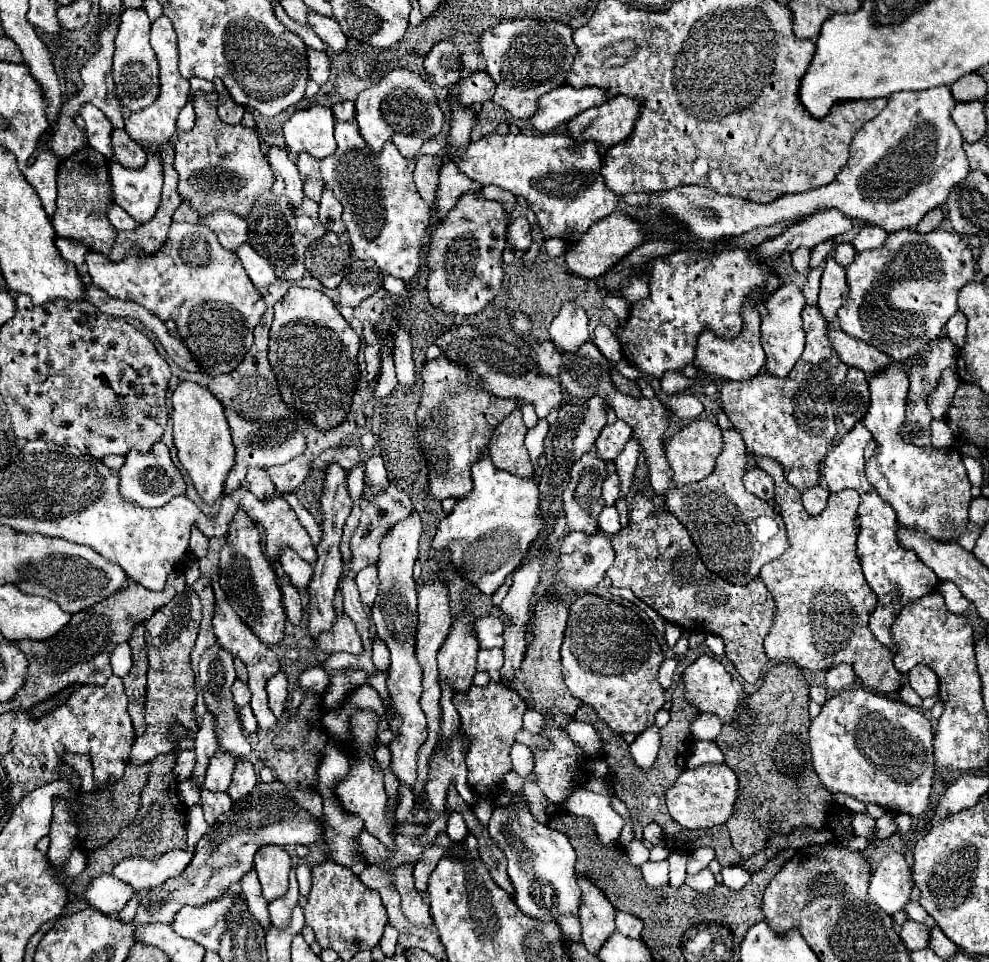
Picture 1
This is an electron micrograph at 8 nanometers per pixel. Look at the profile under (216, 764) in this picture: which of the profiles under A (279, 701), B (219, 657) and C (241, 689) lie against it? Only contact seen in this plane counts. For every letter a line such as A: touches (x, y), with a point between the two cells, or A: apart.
A: apart
B: touches (225, 753)
C: apart

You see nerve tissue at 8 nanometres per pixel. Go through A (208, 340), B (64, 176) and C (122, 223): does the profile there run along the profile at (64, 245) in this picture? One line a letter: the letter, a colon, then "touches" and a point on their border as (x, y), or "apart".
A: touches (84, 259)
B: touches (76, 240)
C: apart

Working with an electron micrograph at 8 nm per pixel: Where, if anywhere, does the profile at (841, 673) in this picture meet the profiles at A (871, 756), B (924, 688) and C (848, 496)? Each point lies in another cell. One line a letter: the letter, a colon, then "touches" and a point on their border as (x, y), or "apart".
A: touches (838, 692)
B: apart
C: touches (850, 666)

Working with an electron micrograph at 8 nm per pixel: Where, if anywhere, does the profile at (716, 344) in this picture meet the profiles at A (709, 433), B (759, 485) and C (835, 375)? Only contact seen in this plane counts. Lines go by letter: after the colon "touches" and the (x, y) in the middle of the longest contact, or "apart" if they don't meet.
A: apart
B: apart
C: touches (741, 380)

